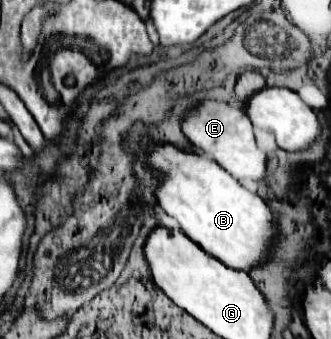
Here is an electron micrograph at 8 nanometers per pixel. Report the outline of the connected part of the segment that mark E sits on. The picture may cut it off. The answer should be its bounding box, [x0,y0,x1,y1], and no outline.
[183,101,267,181]

